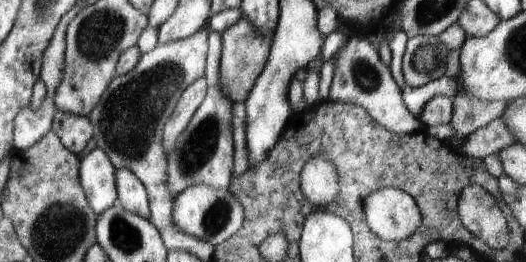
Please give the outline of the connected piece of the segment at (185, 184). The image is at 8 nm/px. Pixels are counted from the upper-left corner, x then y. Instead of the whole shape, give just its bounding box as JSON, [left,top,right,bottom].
[167,30,234,197]

